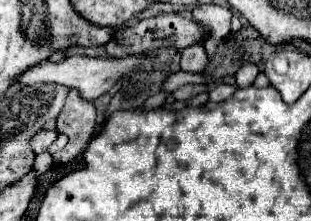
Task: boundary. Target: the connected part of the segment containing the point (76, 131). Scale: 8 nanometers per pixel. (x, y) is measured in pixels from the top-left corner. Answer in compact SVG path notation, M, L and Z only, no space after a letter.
M69 92L65 98L65 106L57 116L57 130L67 134L65 148L52 155L56 164L66 164L76 159L85 146L89 144L95 132L95 108L91 102L81 100L75 92Z

